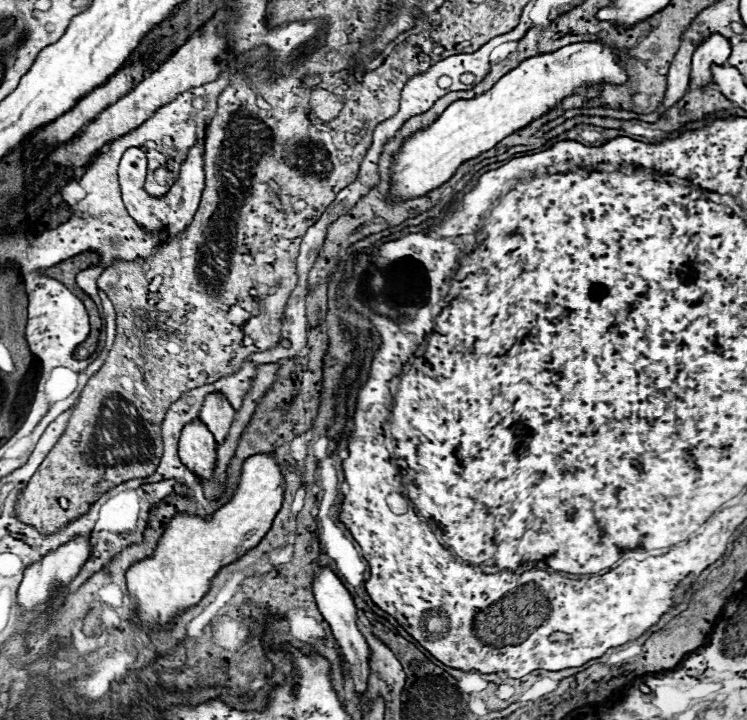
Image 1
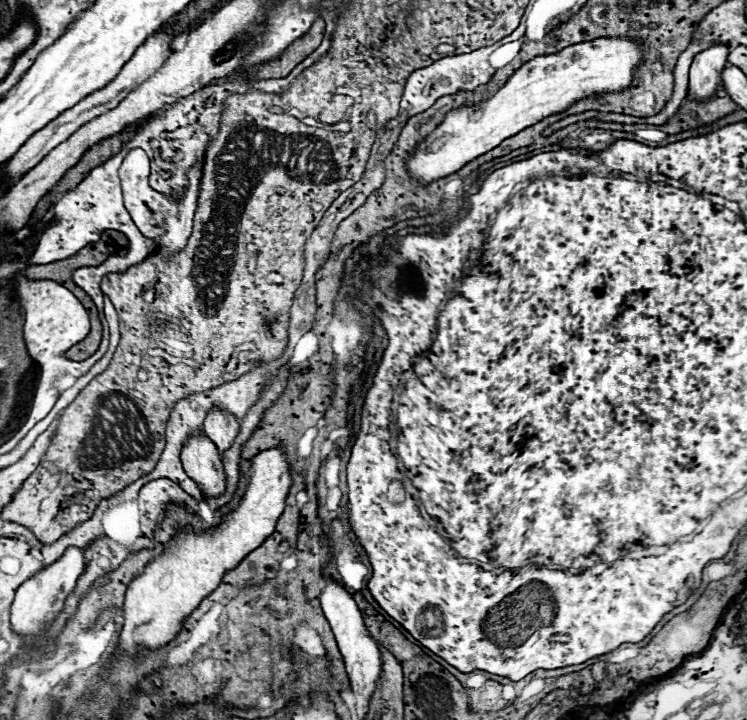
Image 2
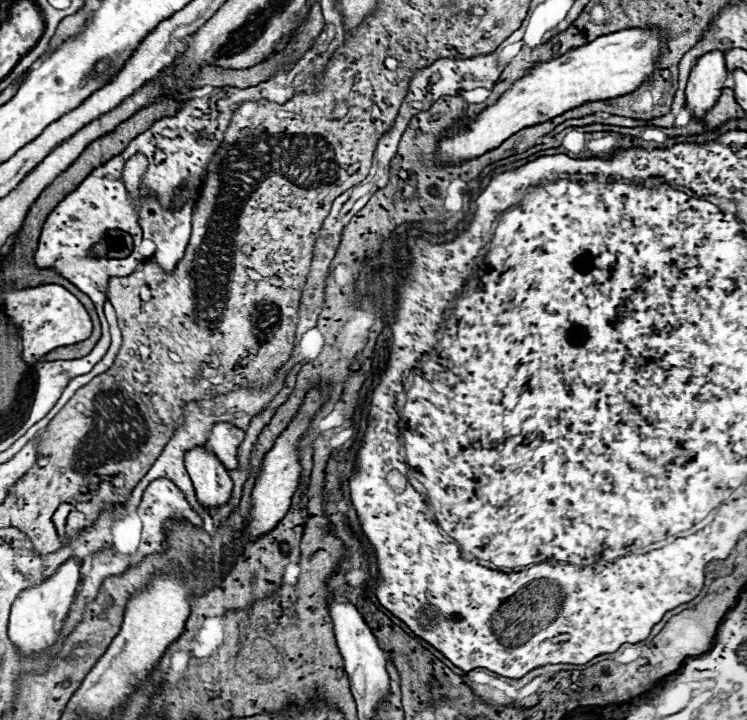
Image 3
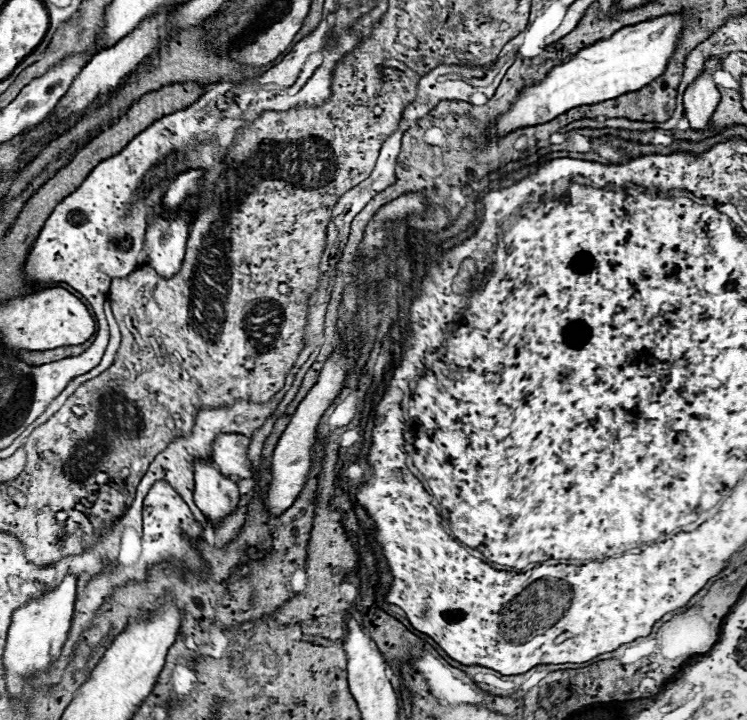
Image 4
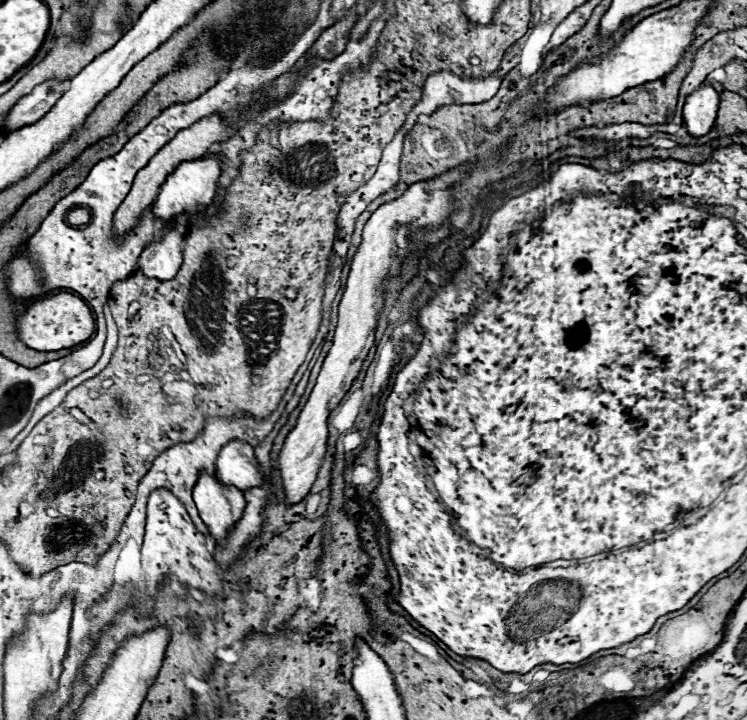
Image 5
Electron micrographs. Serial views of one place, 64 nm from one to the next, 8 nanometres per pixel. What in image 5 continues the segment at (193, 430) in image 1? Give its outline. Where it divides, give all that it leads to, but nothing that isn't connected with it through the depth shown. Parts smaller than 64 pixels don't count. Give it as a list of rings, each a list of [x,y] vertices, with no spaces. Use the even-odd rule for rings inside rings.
[[[206,470],[200,472],[194,486],[194,502],[216,542],[222,542],[228,528],[238,520],[234,508],[244,508],[242,492],[234,486],[220,482],[214,474],[208,474]]]

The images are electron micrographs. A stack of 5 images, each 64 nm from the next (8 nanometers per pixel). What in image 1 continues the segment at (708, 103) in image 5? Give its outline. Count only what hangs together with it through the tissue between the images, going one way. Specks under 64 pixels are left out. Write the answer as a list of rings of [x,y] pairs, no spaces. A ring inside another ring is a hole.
[[[712,34],[706,40],[702,40],[692,58],[692,80],[698,86],[708,86],[712,82],[710,66],[712,64],[724,64],[730,56],[730,42],[728,38],[720,34]]]

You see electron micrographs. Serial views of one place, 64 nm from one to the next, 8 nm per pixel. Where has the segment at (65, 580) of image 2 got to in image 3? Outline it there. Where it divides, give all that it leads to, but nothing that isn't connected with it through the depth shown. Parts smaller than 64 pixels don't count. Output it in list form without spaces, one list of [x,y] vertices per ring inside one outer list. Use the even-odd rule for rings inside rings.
[[[70,558],[64,564],[60,564],[60,568],[52,576],[44,578],[40,584],[26,588],[18,594],[18,598],[12,604],[12,612],[10,612],[8,636],[24,656],[42,652],[44,648],[56,642],[62,630],[62,622],[74,600],[78,582],[80,582],[80,562],[76,558]]]

